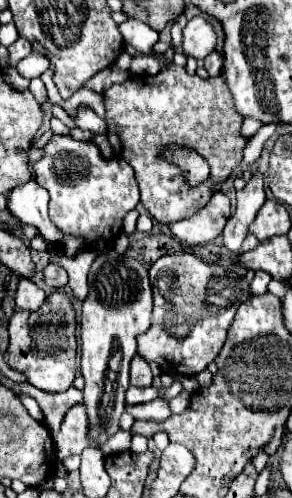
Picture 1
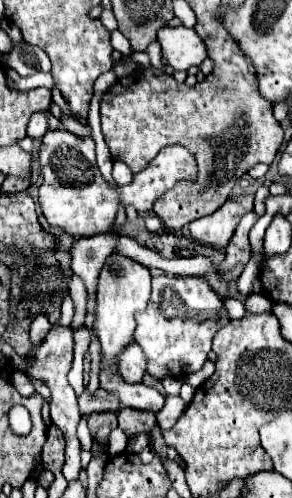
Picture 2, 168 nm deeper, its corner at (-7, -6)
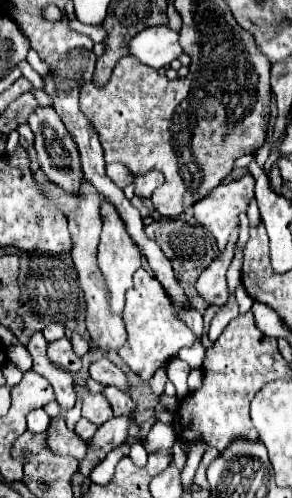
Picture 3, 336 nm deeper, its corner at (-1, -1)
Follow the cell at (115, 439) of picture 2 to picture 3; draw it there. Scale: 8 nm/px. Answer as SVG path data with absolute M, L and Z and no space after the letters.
M79 419L77 423L75 423L75 433L81 437L81 439L91 439L93 437L93 433L97 431L97 425L93 425L93 423L89 423L87 419Z

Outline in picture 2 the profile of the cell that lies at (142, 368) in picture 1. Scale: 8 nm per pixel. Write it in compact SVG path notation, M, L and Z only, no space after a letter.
M131 344L121 356L119 356L119 372L123 380L129 384L143 382L143 376L147 374L147 358L143 356L143 350L139 344Z

